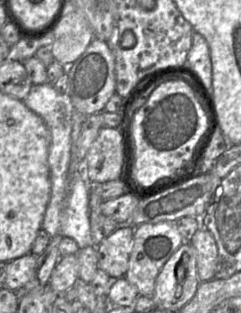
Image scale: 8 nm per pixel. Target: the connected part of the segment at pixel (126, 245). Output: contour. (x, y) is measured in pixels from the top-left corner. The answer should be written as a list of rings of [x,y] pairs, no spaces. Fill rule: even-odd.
[[[120,225],[98,246],[98,269],[113,280],[125,278],[132,251],[134,226]]]

